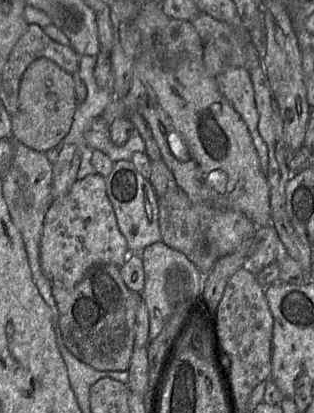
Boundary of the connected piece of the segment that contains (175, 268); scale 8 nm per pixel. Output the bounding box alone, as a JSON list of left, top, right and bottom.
[140,241,204,341]

